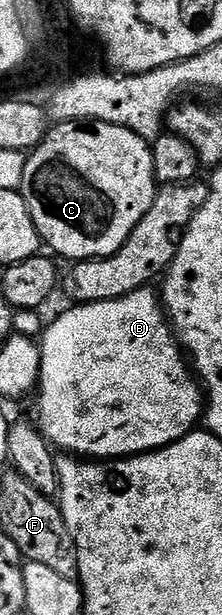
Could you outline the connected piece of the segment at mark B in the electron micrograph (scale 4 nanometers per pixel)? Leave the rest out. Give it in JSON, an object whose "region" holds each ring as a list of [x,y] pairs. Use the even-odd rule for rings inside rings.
{"region":[[[146,288],[115,300],[70,305],[70,310],[44,327],[39,338],[41,374],[35,389],[35,422],[58,451],[85,460],[116,460],[170,446],[198,429],[206,395],[172,332],[160,297],[151,291]]]}

